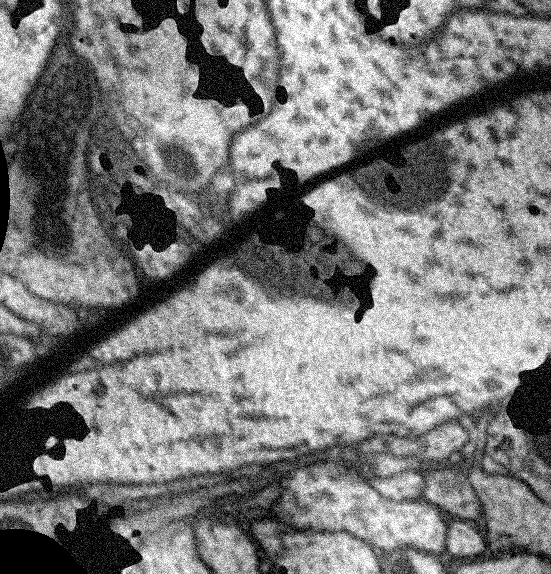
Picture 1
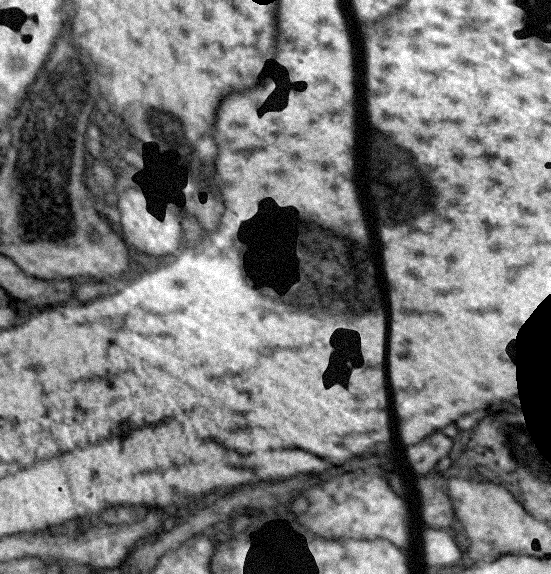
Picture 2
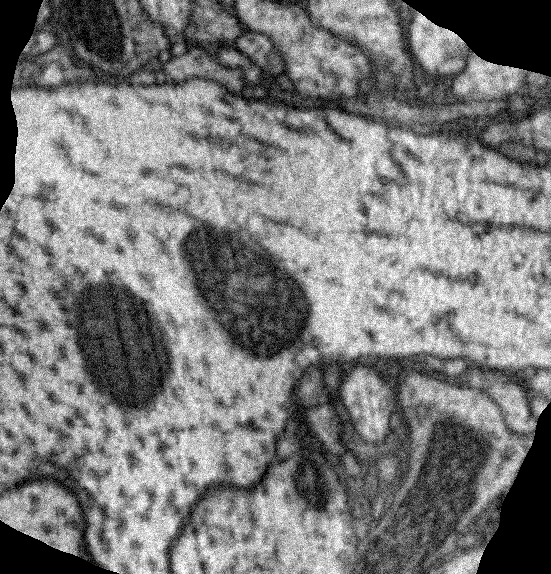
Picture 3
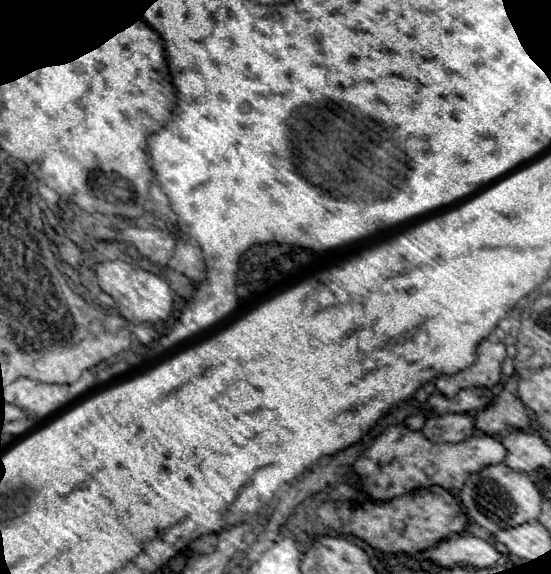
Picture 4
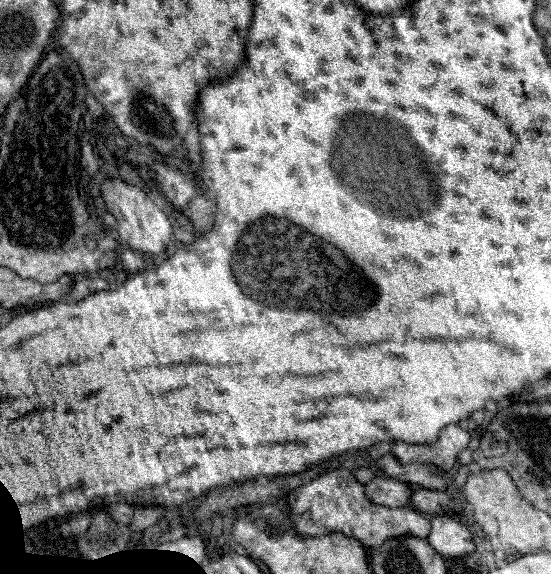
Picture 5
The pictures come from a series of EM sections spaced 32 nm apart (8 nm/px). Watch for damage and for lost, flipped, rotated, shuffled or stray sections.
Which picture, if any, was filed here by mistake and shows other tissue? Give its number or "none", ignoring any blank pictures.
none

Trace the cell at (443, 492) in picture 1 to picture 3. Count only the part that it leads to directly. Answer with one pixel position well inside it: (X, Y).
(209, 21)

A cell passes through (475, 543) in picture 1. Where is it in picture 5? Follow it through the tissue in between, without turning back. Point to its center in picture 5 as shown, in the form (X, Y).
(452, 540)

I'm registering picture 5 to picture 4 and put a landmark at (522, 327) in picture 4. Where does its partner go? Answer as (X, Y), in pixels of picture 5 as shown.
(494, 427)

